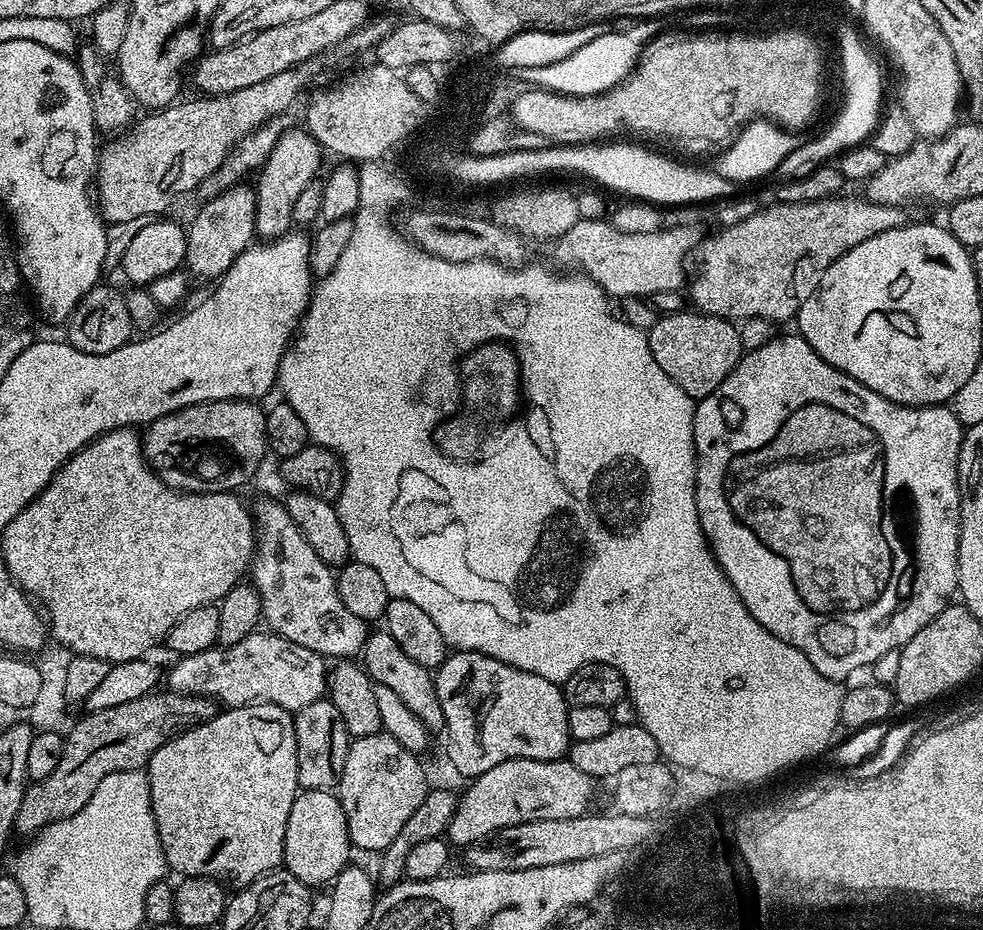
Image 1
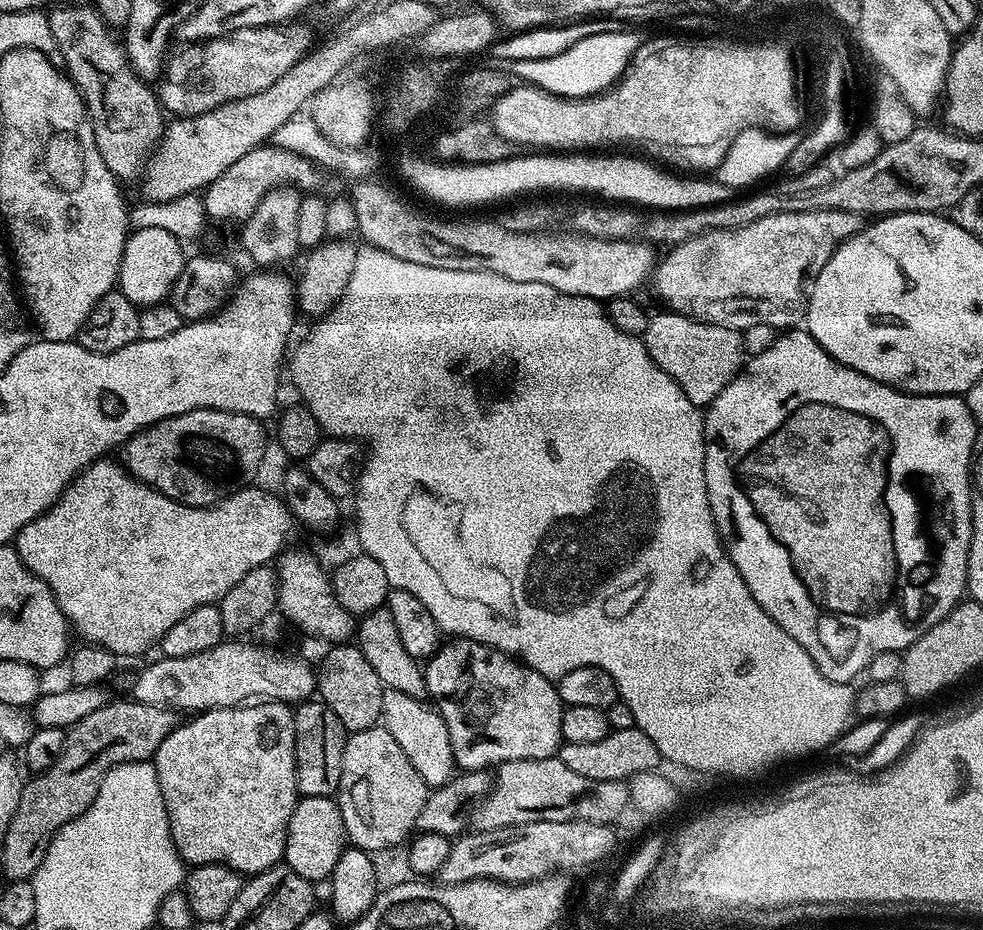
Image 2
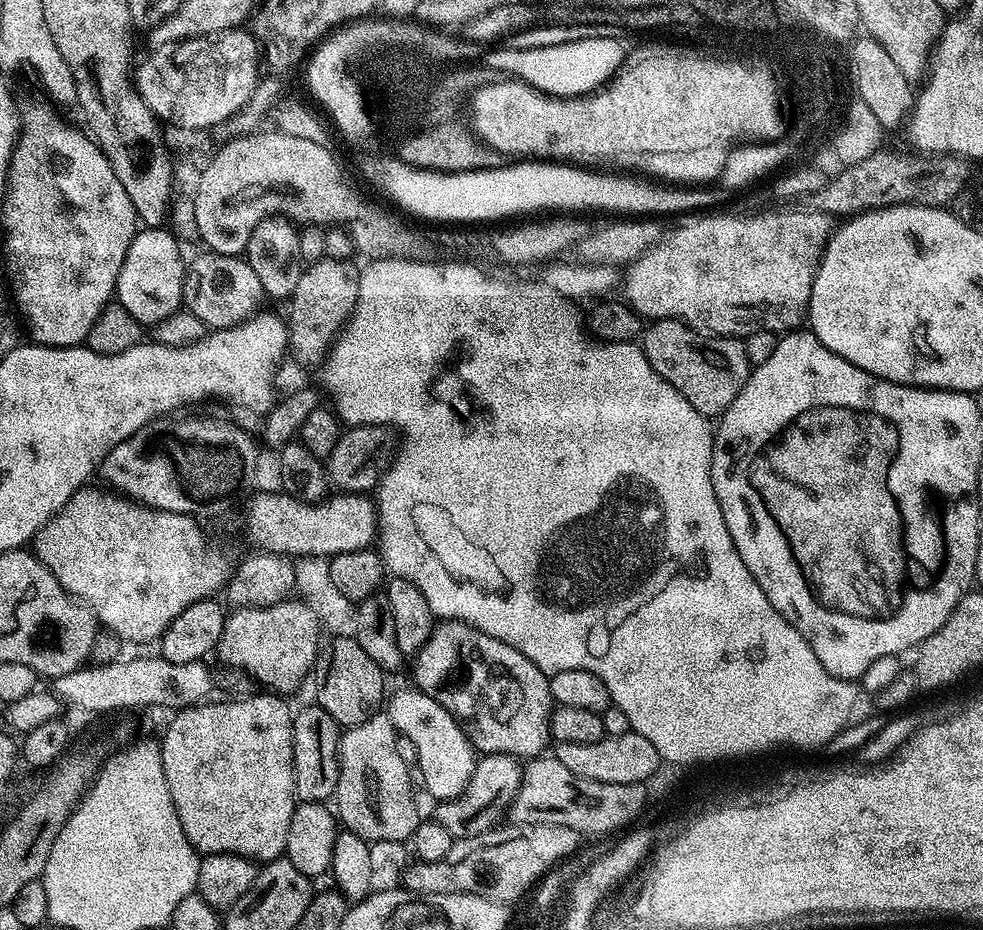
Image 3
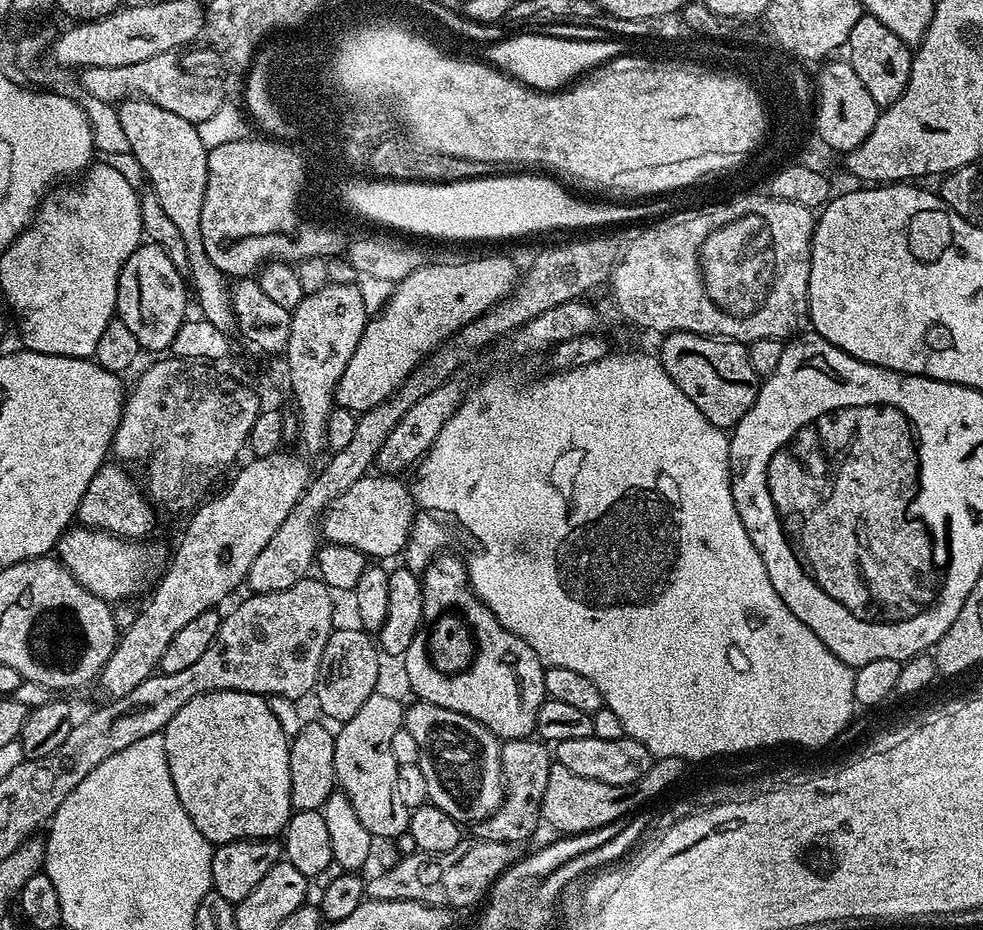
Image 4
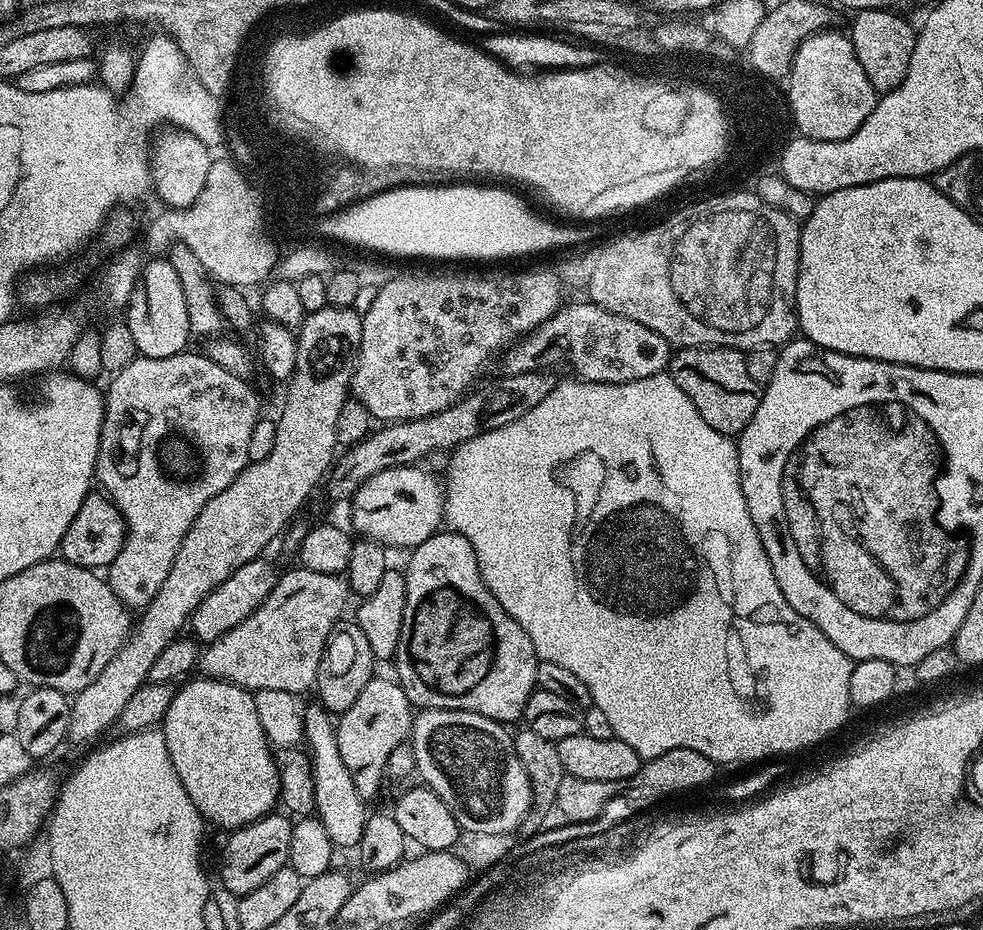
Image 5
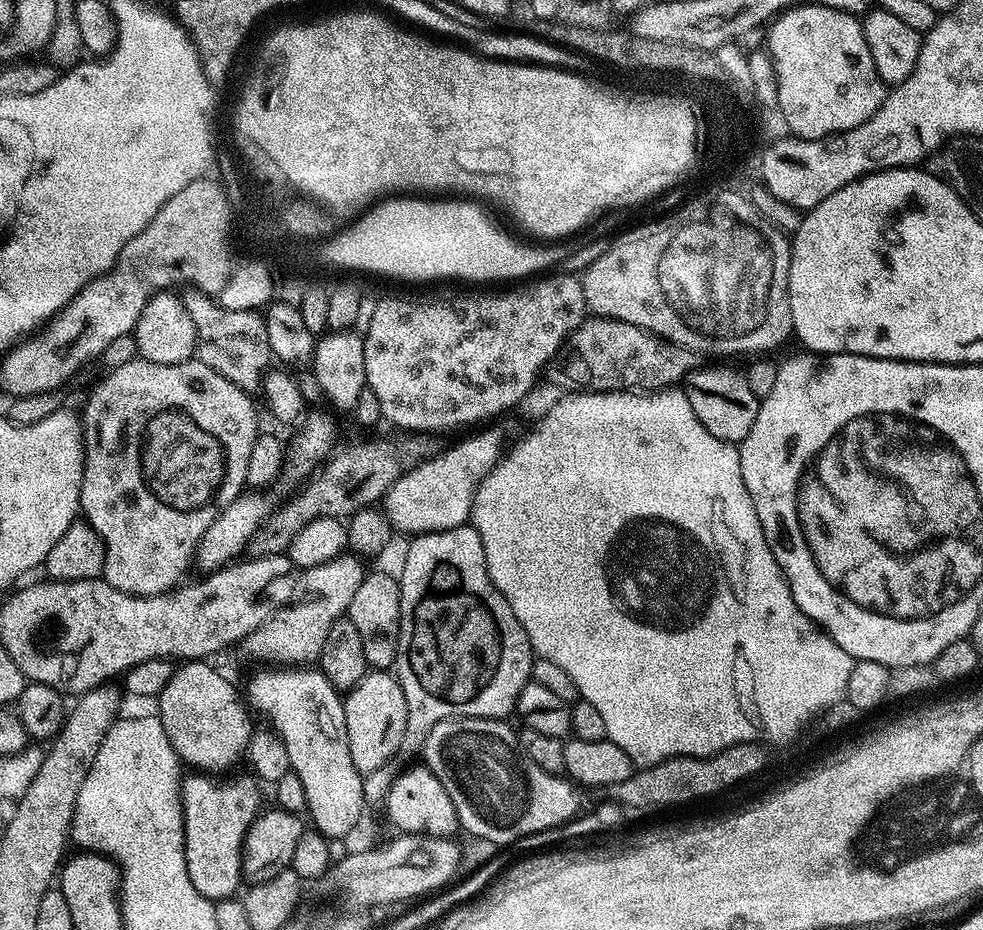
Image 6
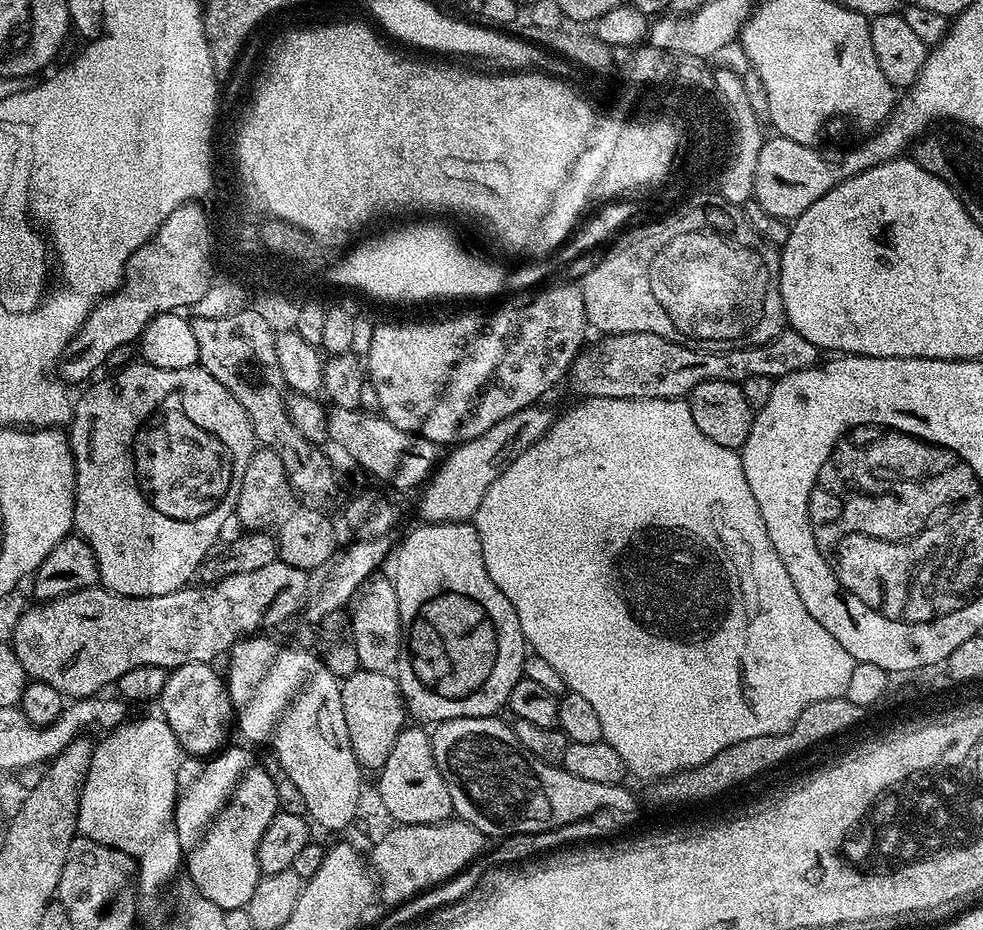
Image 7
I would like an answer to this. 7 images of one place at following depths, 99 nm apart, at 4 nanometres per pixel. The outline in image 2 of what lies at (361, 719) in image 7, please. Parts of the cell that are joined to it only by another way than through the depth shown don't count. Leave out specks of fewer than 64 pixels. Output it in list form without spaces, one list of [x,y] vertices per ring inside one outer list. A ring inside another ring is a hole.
[[[367,728],[353,732],[345,739],[338,803],[347,839],[355,847],[373,854],[383,848],[403,845],[417,831],[418,814],[422,814],[422,806],[426,806],[429,791],[428,783],[418,774],[418,770],[414,770],[414,766],[410,766],[410,758],[402,754],[402,746],[394,742],[394,734],[390,734],[387,728]]]

